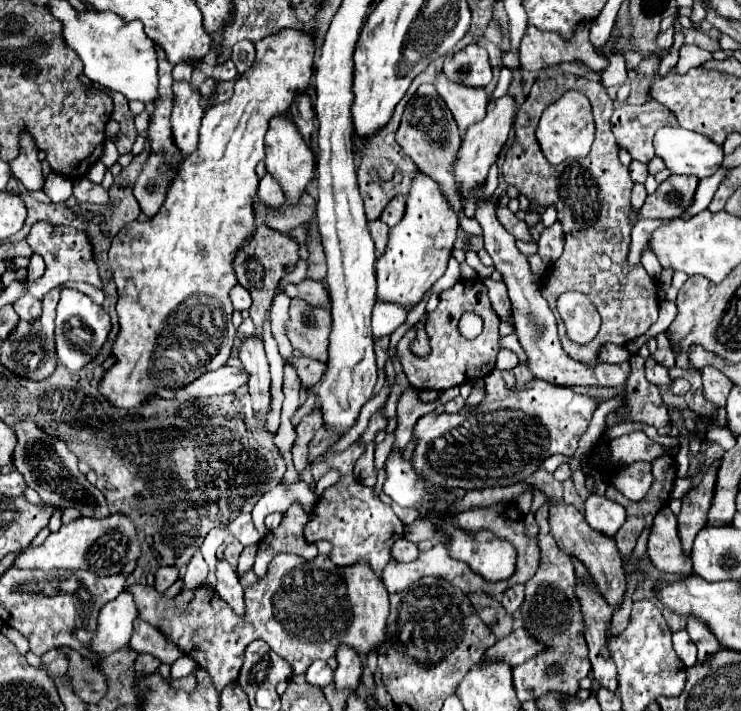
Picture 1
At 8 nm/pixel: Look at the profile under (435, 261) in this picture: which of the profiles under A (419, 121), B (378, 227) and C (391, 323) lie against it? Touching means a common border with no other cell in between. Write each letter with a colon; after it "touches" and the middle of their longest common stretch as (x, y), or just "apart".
A: touches (442, 190)
B: touches (387, 239)
C: touches (393, 303)

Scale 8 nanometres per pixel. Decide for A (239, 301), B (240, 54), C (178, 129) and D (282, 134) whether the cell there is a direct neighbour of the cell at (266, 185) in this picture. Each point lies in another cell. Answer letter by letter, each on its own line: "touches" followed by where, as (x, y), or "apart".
A: apart
B: apart
C: apart
D: touches (279, 185)

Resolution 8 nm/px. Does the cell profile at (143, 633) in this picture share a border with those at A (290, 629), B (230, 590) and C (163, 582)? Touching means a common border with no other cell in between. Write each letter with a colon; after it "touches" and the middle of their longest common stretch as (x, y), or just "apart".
A: touches (162, 633)
B: apart
C: apart

